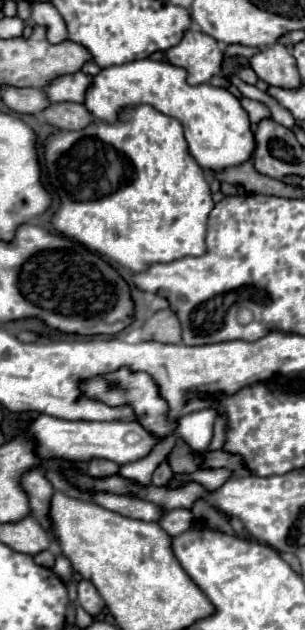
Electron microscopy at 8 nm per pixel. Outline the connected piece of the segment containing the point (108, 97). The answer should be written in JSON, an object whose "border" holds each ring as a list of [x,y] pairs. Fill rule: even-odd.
{"border":[[[140,59],[102,69],[102,73],[94,77],[94,85],[88,89],[84,105],[96,119],[114,123],[118,121],[118,111],[144,103],[182,123],[190,153],[204,171],[222,171],[226,167],[242,165],[254,153],[254,133],[238,97],[234,97],[228,89],[214,87],[210,83],[196,87],[188,85],[186,71],[168,61]]]}

